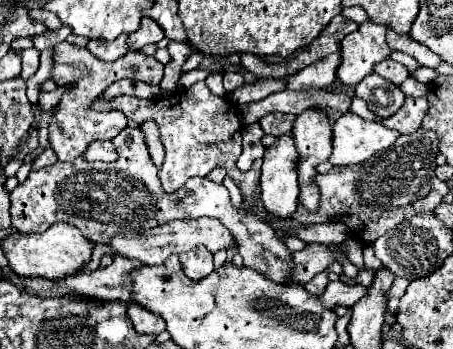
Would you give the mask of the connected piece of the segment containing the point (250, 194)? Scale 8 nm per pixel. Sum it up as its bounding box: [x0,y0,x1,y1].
[107,82,261,204]

